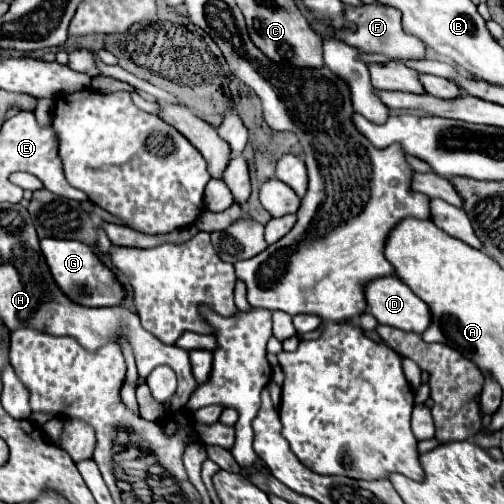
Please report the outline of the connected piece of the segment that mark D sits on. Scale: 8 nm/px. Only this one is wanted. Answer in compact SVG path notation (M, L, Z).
M393 275L379 277L379 279L365 283L363 293L365 293L367 311L379 321L379 325L389 325L389 327L395 327L401 331L411 331L411 333L423 333L431 323L429 307L405 283L401 283Z

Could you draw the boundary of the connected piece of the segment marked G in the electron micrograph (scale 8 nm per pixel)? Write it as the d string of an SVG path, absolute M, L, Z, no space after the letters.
M41 239L41 251L49 265L49 271L57 287L77 305L85 307L113 307L123 305L125 289L115 281L115 275L103 261L93 253L93 249L79 241L61 241L61 239Z

